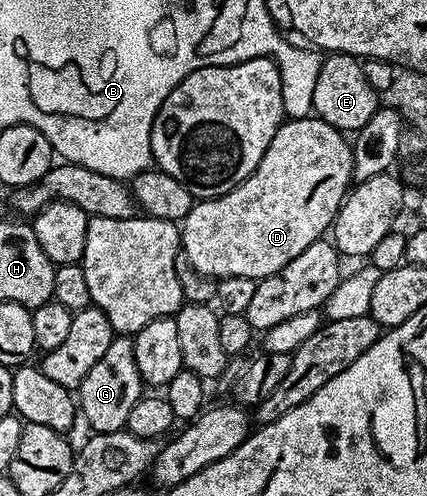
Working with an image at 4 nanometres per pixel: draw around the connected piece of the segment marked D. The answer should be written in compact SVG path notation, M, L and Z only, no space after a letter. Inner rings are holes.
M315 116L288 118L281 122L279 128L276 129L274 140L270 140L258 168L249 178L242 180L242 184L238 184L230 192L226 192L222 196L197 201L193 205L192 211L183 218L180 226L180 245L193 268L198 273L215 280L229 278L230 276L250 276L259 280L278 272L278 268L286 268L286 264L290 264L290 260L294 260L294 256L298 256L298 252L306 252L306 248L310 248L310 244L321 241L329 233L332 222L336 219L336 213L340 210L341 204L344 203L344 199L353 185L352 142L344 138L347 137L341 131L336 130L333 126L326 124Z

